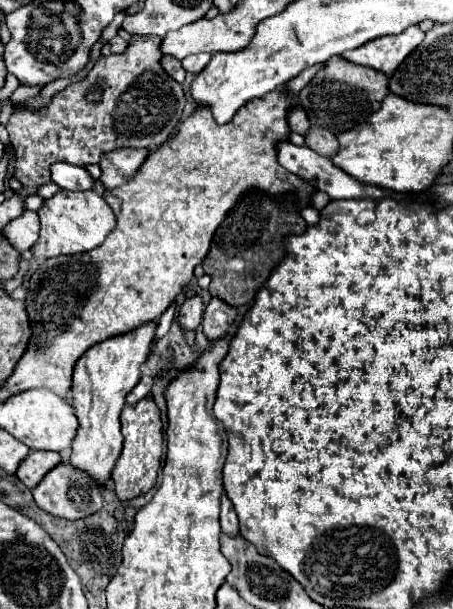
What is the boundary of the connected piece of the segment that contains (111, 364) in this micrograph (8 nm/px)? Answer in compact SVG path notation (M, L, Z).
M141 324L133 332L123 336L113 336L89 348L75 364L71 404L79 418L77 436L71 444L71 466L87 472L95 482L103 486L111 478L111 470L121 454L123 434L119 424L119 414L125 406L125 396L137 386L141 378L141 366L149 356L149 346L153 342L155 324Z

